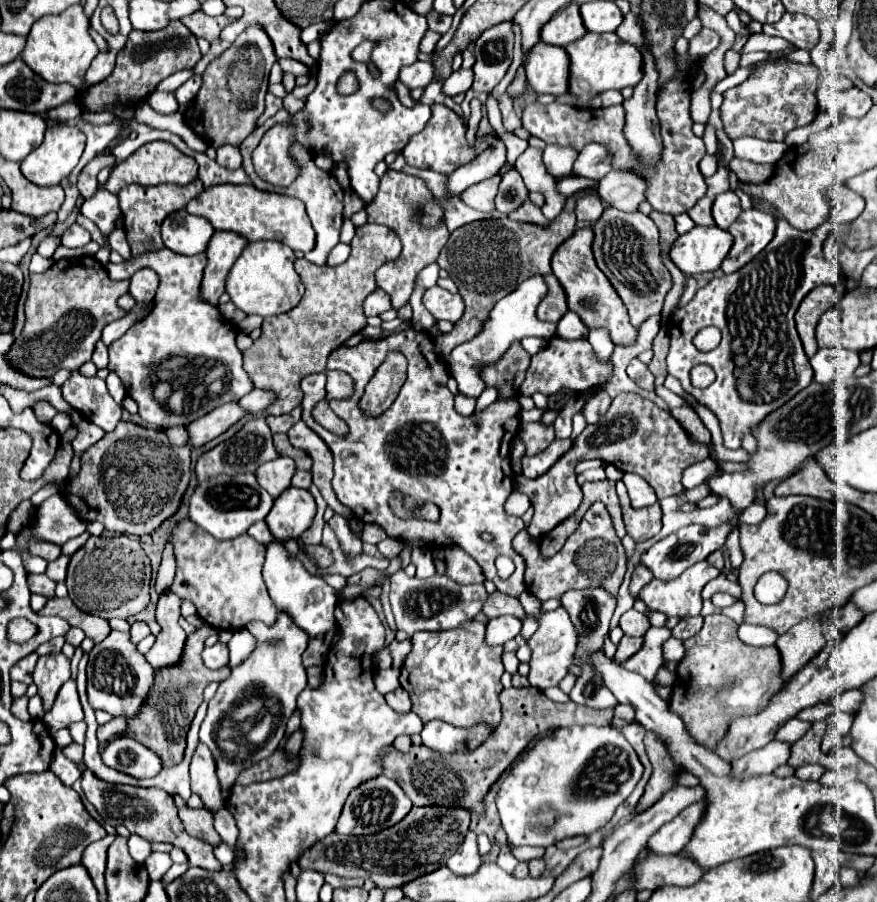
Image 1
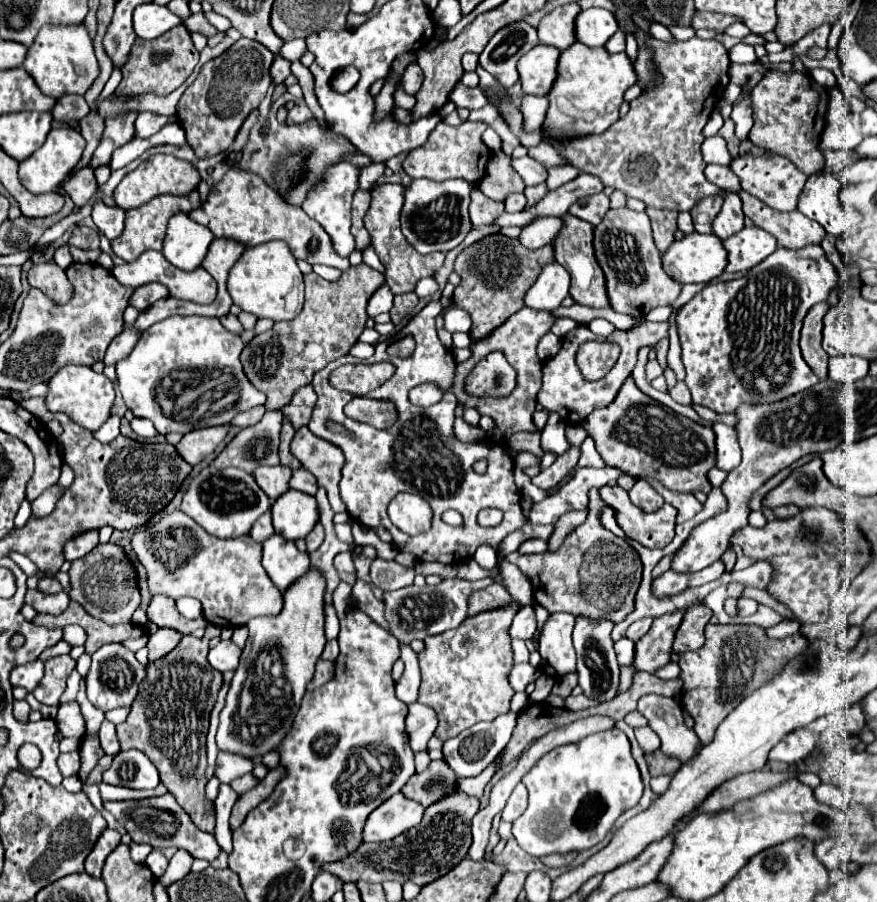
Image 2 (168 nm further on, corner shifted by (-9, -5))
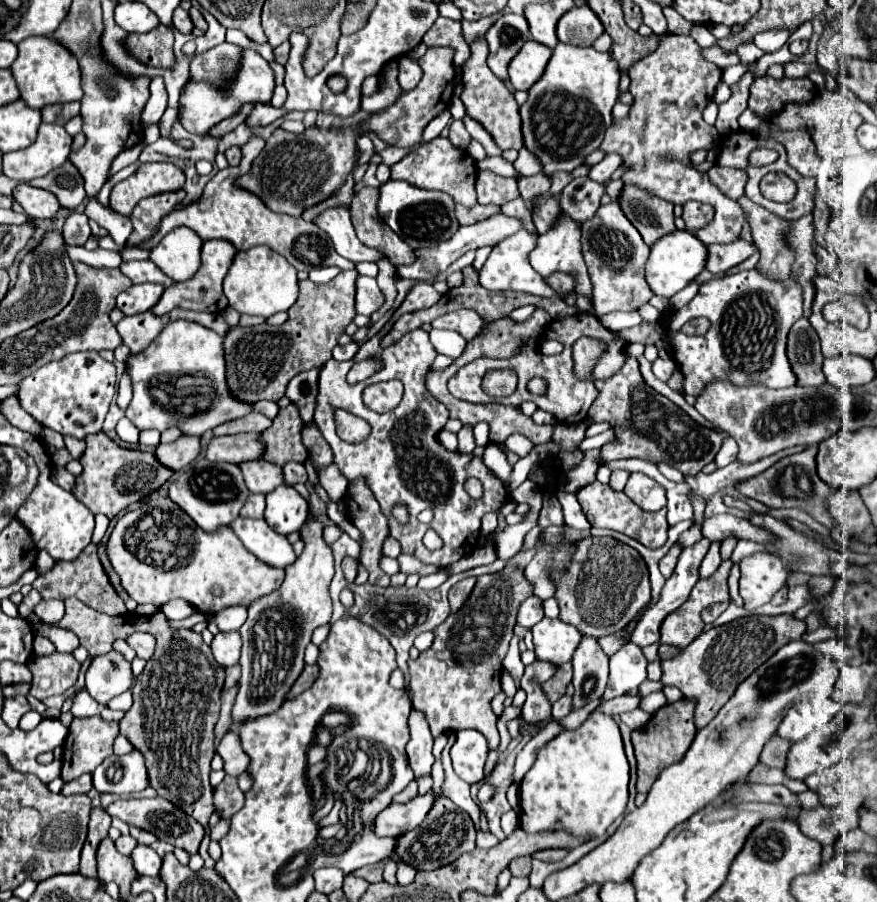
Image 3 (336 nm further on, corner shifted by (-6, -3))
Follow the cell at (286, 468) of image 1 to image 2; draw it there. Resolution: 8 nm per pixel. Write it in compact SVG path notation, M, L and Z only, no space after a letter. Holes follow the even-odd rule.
M283 465L261 467L261 469L255 471L255 481L269 495L269 499L275 501L279 495L283 495L285 491L289 491L291 475L293 475L293 471L285 469Z

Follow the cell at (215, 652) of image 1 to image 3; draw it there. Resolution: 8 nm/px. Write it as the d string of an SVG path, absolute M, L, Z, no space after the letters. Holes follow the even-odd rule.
M228 631L228 633L218 633L214 635L212 641L212 653L214 659L222 665L222 667L230 667L236 665L240 659L240 633L238 631Z

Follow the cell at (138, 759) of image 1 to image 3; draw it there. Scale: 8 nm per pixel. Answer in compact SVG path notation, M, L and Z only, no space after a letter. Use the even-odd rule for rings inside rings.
M138 749L130 755L110 755L96 767L92 773L94 789L98 793L114 793L128 795L148 787L148 773L144 765L144 757Z

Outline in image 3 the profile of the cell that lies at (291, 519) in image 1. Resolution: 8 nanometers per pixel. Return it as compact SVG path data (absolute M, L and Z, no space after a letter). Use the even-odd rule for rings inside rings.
M282 485L276 487L270 495L266 495L264 519L280 535L298 531L302 523L306 523L306 517L308 517L308 503L296 489Z

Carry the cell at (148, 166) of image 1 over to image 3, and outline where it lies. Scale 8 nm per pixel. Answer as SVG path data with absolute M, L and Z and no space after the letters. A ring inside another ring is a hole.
M144 163L132 177L114 185L110 207L120 215L130 215L144 197L178 191L184 185L184 173L172 163Z

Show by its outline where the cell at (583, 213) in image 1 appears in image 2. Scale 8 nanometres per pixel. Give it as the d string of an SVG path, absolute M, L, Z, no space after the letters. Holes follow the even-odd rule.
M597 193L597 195L589 195L583 197L581 201L577 201L569 213L591 223L591 225L599 225L605 217L605 213L609 211L609 197L605 193Z

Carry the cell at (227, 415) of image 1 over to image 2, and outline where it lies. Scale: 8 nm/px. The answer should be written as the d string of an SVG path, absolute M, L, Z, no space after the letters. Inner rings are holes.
M231 423L217 425L213 429L195 429L193 433L183 435L183 439L177 445L177 451L187 463L197 465L215 451L215 447L225 439L229 429L231 429Z

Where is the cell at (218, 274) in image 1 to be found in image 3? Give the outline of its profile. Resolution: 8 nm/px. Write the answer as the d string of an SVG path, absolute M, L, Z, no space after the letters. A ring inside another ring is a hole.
M212 239L212 241L204 241L204 247L202 247L202 265L200 265L200 269L196 271L196 275L194 275L192 279L184 281L184 283L174 283L174 285L170 285L170 287L164 291L162 299L154 305L152 313L156 313L156 315L166 315L166 313L170 313L174 307L192 309L192 311L210 311L210 313L220 313L220 311L224 311L224 309L228 307L228 301L226 301L224 293L222 293L222 279L224 279L224 275L228 273L234 255L236 255L236 249L234 249L234 245L228 243L228 241L222 241L222 239L218 239L218 241L214 241L214 239Z

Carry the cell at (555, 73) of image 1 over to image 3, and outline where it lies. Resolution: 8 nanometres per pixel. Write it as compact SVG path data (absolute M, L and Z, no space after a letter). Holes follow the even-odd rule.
M526 41L516 57L508 63L508 79L514 89L528 91L542 77L552 51L542 43Z

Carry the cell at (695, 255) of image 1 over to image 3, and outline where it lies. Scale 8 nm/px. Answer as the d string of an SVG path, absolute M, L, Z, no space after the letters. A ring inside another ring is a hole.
M690 231L668 233L666 237L658 239L650 249L652 251L646 261L644 275L646 275L646 283L650 285L654 295L670 299L672 295L682 291L690 281L694 281L696 275L700 275L704 271L704 263L706 263L706 255L708 255L706 247L702 243L698 243L698 239Z

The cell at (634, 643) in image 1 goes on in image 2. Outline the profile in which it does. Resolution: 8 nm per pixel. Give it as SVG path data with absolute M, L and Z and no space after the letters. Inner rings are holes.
M683 609L661 615L653 621L651 629L635 643L635 659L629 667L621 667L621 687L619 691L627 689L631 685L631 677L635 671L651 671L655 673L659 667L669 663L671 645L675 631L679 629L679 623L683 619Z

